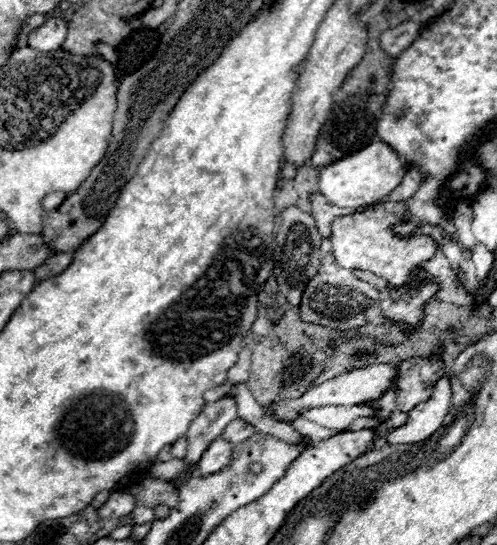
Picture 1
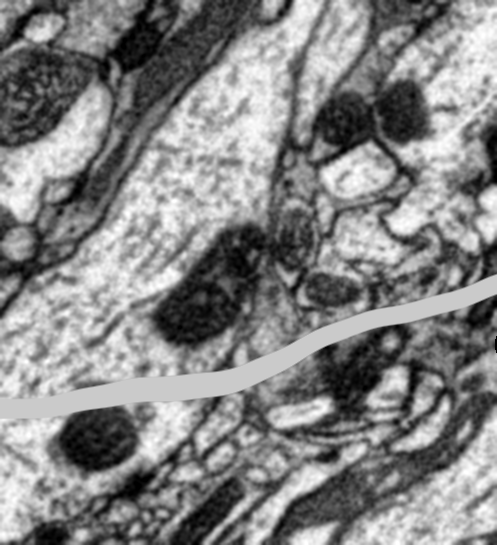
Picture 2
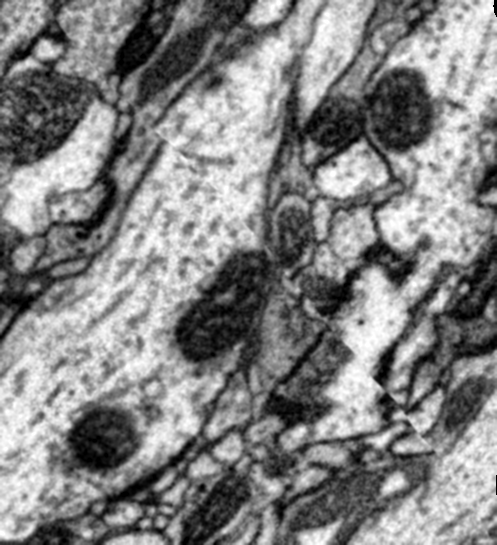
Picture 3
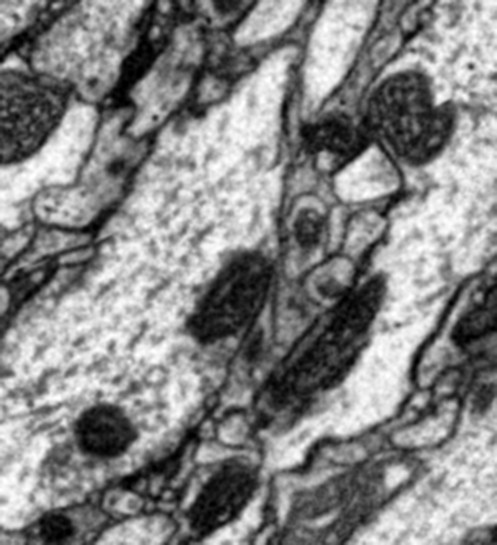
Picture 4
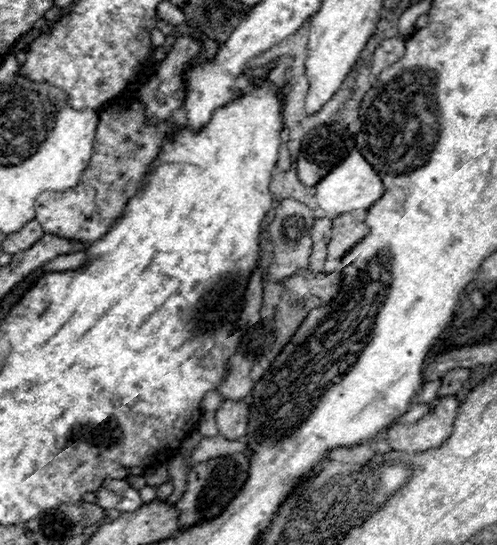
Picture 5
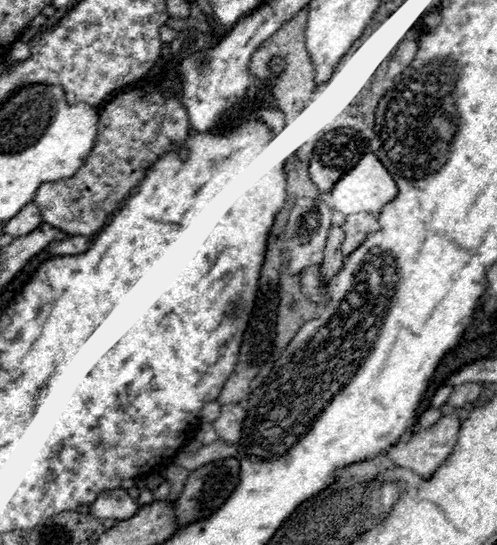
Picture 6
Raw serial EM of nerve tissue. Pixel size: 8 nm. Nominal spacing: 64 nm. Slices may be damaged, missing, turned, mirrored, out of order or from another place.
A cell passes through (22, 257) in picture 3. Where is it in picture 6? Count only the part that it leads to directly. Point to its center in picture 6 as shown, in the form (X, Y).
(30, 218)

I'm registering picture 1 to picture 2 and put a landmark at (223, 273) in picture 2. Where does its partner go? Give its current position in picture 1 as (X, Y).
(226, 285)

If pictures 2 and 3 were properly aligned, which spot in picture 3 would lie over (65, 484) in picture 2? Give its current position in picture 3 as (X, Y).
(70, 485)

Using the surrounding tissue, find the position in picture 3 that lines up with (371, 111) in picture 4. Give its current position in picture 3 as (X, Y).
(374, 101)

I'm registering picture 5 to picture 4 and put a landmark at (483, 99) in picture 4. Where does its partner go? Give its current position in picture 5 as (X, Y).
(466, 107)

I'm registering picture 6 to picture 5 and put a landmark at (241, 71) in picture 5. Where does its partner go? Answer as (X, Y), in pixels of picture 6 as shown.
(242, 61)

